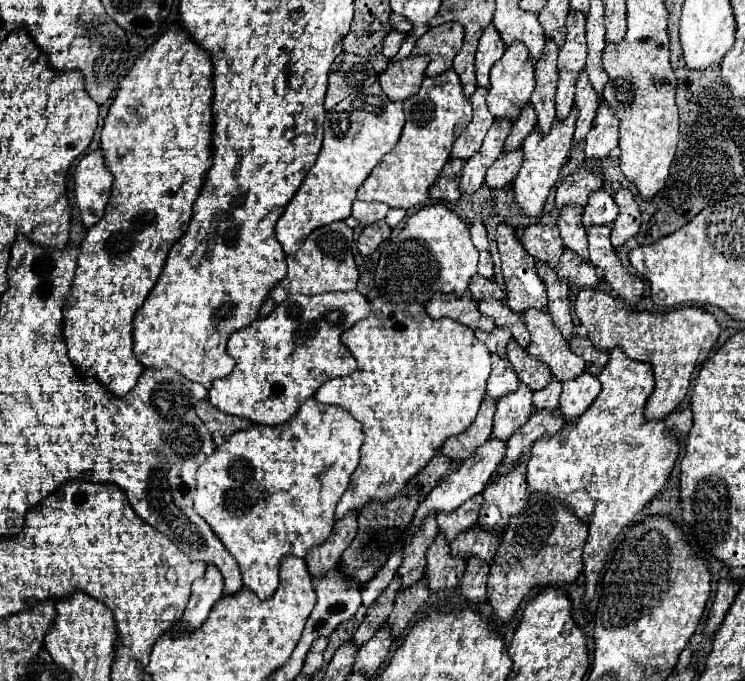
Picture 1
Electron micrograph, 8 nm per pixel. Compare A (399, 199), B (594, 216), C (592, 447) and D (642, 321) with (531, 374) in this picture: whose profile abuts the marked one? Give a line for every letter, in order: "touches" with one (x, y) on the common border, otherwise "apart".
A: apart
B: apart
C: apart
D: apart

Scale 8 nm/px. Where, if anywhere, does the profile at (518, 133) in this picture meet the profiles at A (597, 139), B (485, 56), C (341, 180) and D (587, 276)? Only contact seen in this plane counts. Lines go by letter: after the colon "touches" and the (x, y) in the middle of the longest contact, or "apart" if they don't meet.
A: apart
B: apart
C: apart
D: apart

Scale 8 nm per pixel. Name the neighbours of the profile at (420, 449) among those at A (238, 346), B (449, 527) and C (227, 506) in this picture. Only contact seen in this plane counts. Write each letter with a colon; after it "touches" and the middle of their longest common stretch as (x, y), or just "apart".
A: touches (347, 348)
B: apart
C: touches (359, 449)

